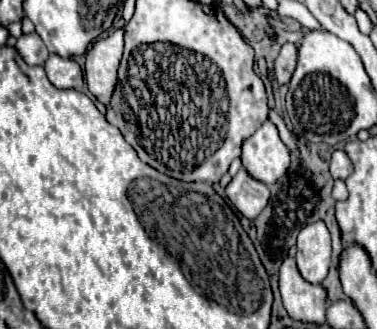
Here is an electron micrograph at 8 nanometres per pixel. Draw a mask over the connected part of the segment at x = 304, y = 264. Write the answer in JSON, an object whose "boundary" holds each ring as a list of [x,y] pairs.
{"boundary":[[[324,221],[306,225],[298,233],[296,263],[302,277],[310,283],[322,283],[330,269],[330,231]]]}

